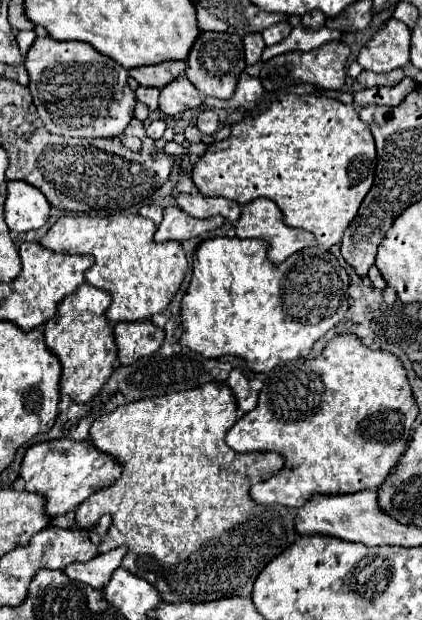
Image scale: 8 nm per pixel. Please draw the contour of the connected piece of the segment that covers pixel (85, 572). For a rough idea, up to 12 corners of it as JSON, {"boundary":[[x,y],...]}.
{"boundary":[[117,547],[89,563],[69,565],[69,579],[101,589],[121,567],[127,549]]}

